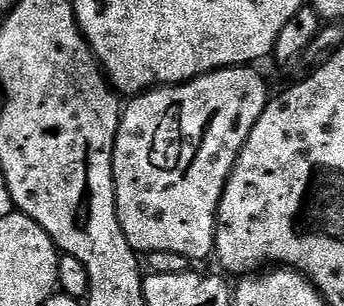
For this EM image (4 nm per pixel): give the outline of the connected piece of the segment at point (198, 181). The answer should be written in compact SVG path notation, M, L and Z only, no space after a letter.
M253 65L244 67L224 67L218 71L208 71L206 75L201 75L197 79L189 79L185 83L175 83L172 85L158 85L142 90L141 94L132 96L124 104L121 112L121 124L117 130L117 140L113 150L113 180L117 190L117 216L119 225L127 237L134 251L138 253L148 253L150 251L162 251L163 253L179 253L187 257L190 261L205 259L214 254L213 242L217 232L217 210L219 201L223 197L223 189L229 180L229 174L233 171L235 161L251 133L255 129L255 121L263 113L265 104L271 98L271 91L265 88L265 83L261 80L258 68Z

